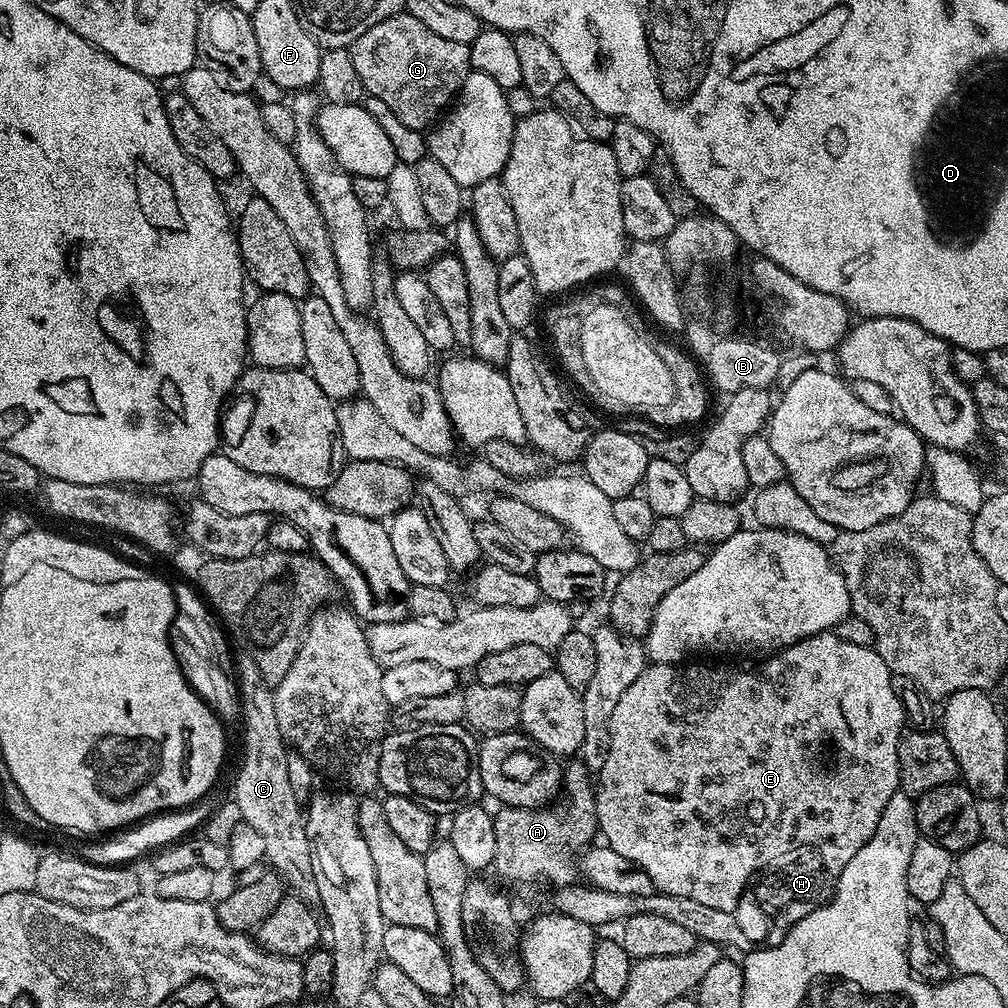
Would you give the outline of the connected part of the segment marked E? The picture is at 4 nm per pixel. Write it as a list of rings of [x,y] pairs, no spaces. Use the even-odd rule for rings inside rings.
[[[829,630],[789,644],[765,660],[768,661],[761,668],[711,668],[708,664],[692,663],[684,666],[689,668],[679,668],[675,664],[649,663],[642,674],[634,678],[626,694],[622,694],[618,706],[614,706],[614,714],[610,714],[610,754],[606,754],[606,766],[602,766],[594,784],[596,827],[603,843],[650,874],[655,891],[678,898],[694,898],[705,906],[735,912],[739,900],[747,892],[753,868],[772,860],[779,851],[792,848],[794,843],[805,841],[826,846],[826,865],[840,872],[846,862],[870,842],[878,830],[878,818],[882,818],[886,802],[890,802],[899,789],[898,742],[906,728],[906,717],[897,685],[892,685],[894,674],[886,662],[882,662],[875,647],[863,648],[842,642],[835,631]]]

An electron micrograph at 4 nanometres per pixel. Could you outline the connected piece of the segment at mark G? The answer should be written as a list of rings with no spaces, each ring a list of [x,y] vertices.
[[[406,10],[378,22],[378,26],[370,26],[352,43],[350,51],[365,93],[386,102],[404,125],[421,130],[455,101],[472,66],[467,44],[434,34],[430,26],[418,22]]]

